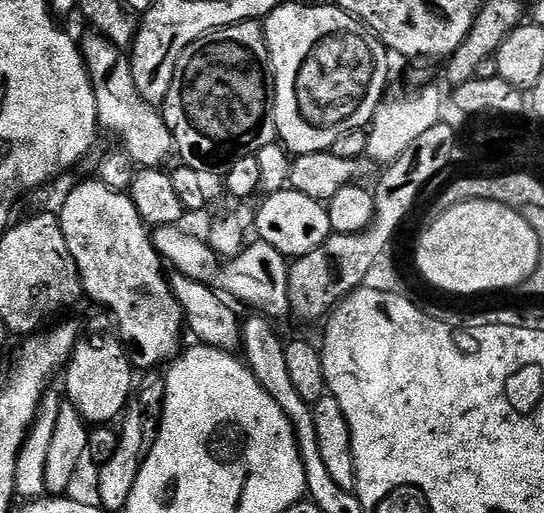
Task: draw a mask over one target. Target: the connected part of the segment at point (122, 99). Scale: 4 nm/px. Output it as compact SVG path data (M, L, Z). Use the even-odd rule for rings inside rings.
M88 30L84 37L79 37L80 53L84 59L86 70L90 74L90 82L94 90L94 102L96 103L96 122L101 129L113 132L121 140L123 151L129 159L140 168L160 168L168 160L168 155L173 155L174 145L172 135L166 126L161 109L146 104L144 98L138 94L138 88L134 86L132 77L132 62L125 54L125 51L114 45L110 40L100 35L95 30Z

